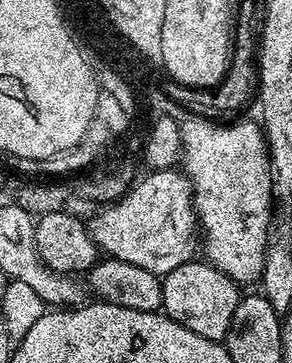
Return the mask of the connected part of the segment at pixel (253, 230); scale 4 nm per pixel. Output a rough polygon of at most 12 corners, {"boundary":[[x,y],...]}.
{"boundary":[[179,121],[202,256],[264,275],[274,169],[264,130]]}

